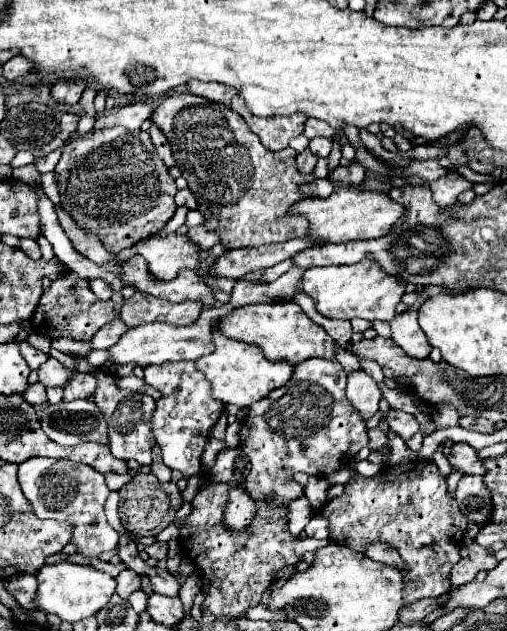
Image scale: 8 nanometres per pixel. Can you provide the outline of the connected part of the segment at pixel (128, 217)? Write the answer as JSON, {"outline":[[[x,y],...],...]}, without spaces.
{"outline":[[[112,127],[102,131],[90,131],[70,141],[62,149],[62,157],[56,165],[56,175],[58,185],[62,187],[64,209],[74,217],[74,221],[82,229],[94,231],[112,255],[118,255],[122,249],[128,249],[138,241],[156,235],[172,219],[176,211],[174,195],[178,193],[178,187],[170,177],[168,167],[156,153],[150,133],[144,129],[130,131],[124,127]]]}

